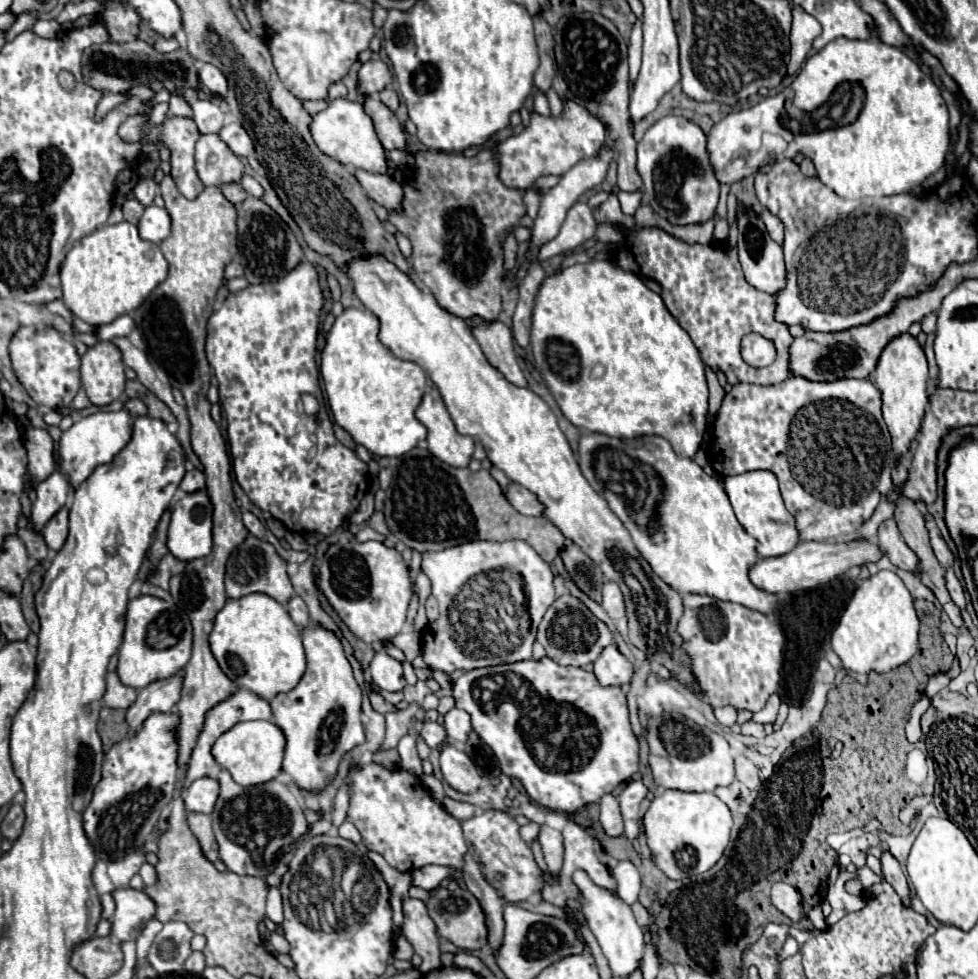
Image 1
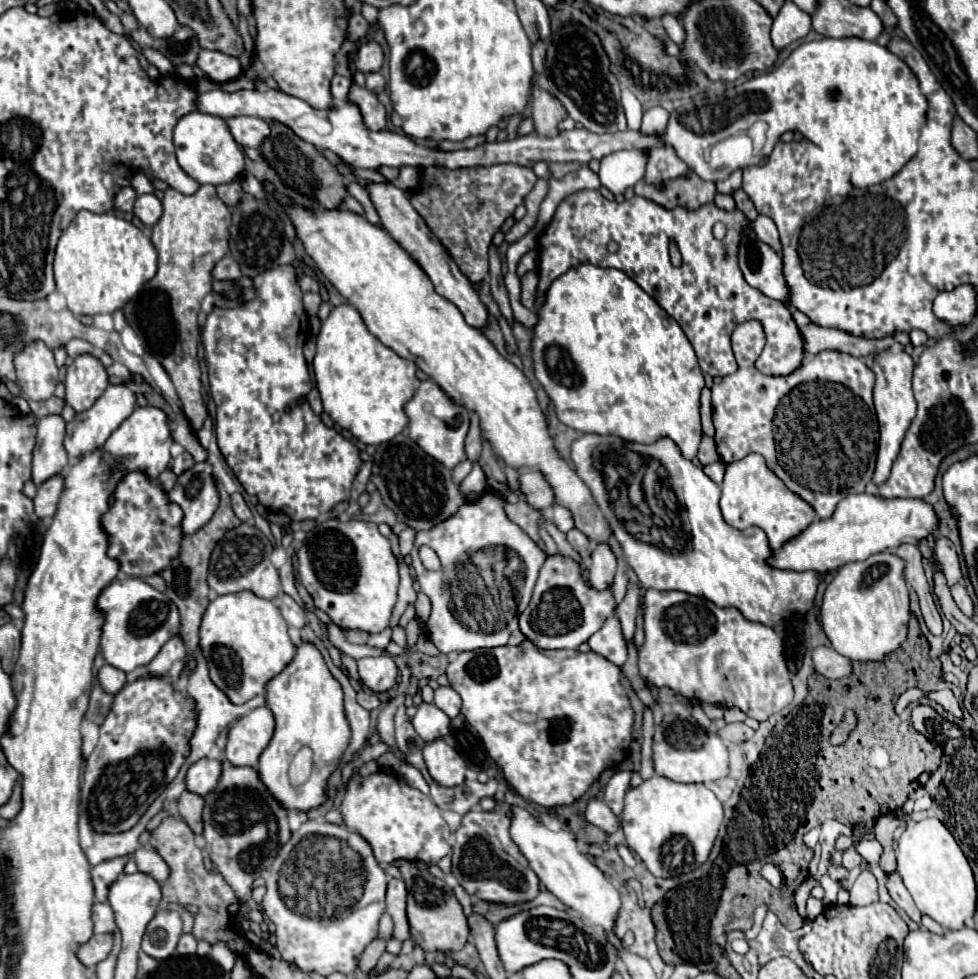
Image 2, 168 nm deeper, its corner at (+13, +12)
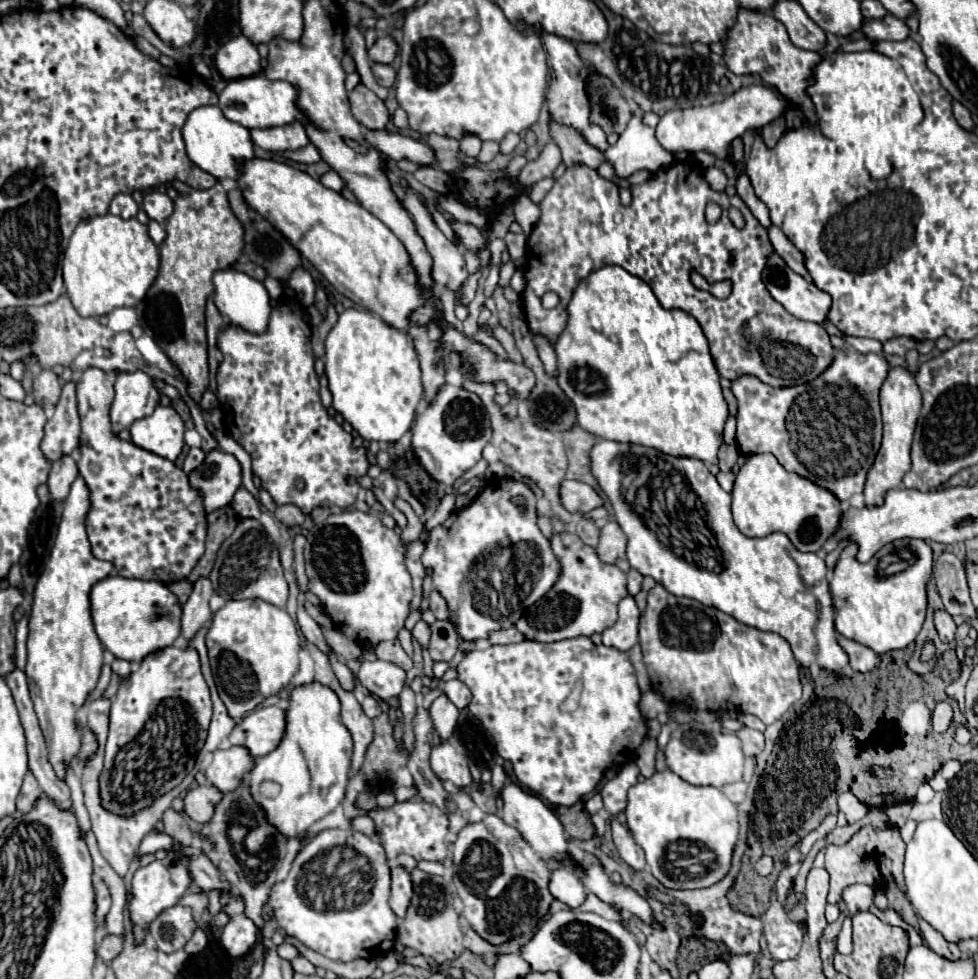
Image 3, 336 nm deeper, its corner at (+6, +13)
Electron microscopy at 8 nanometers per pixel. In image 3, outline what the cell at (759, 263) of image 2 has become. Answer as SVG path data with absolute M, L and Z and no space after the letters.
M770 254L762 272L762 282L776 302L780 302L792 316L822 324L830 306L828 294L818 290L804 276L794 274L778 254Z

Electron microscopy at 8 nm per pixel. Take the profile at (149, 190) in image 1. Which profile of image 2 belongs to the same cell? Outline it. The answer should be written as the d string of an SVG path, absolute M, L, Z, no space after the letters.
M123 187L123 189L117 193L117 197L115 197L115 209L117 209L117 211L123 211L123 213L133 211L135 197L137 197L137 193L133 191L133 187Z

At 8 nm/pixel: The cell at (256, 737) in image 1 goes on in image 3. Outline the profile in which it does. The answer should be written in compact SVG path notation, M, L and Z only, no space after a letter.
M280 706L258 708L248 714L230 734L234 746L246 746L250 756L260 758L272 752L284 736L284 710Z

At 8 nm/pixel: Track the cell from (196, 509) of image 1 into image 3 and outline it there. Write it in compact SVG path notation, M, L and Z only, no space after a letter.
M222 450L208 452L206 460L188 478L190 486L202 494L206 514L228 506L242 482L238 460Z

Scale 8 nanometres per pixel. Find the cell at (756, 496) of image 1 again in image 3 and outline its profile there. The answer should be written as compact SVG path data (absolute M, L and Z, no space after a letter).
M754 454L736 474L732 514L738 530L746 536L760 538L782 532L800 552L820 552L840 522L840 502L828 490L798 474L786 472L772 454Z

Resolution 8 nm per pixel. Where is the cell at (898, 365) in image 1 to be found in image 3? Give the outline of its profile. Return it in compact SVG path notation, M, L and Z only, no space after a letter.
M906 366L890 368L890 372L880 388L880 406L882 406L884 438L882 438L880 454L876 456L876 462L874 462L872 470L868 472L868 482L864 488L866 506L872 506L872 502L880 502L880 494L884 494L884 490L900 486L902 476L910 470L910 444L912 444L912 434L916 428L918 414L922 408L922 394L916 384L914 372L910 372Z

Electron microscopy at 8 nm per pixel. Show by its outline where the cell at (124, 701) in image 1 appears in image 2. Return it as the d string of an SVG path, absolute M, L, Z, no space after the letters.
M103 665L101 671L99 671L99 675L97 675L97 681L99 681L99 685L107 693L115 695L115 693L119 693L123 689L123 685L125 685L127 679L125 679L125 673L121 669L117 669L113 665Z

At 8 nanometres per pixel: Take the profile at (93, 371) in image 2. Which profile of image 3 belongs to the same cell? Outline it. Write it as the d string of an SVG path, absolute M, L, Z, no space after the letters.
M88 368L84 370L80 376L76 376L76 398L78 398L78 412L80 412L80 420L82 420L82 434L80 434L80 440L82 440L82 456L80 456L80 462L78 462L78 470L80 474L84 476L88 488L92 490L92 510L88 512L88 538L92 542L92 550L96 554L96 558L100 560L108 560L114 564L114 568L118 570L120 576L124 578L142 578L142 580L158 580L162 584L170 584L170 582L178 582L178 580L184 580L190 570L196 566L196 562L200 560L200 556L204 554L204 538L206 538L206 514L202 510L202 502L200 502L200 494L196 494L196 490L192 490L188 486L188 476L184 474L184 470L176 468L174 462L166 460L166 458L160 458L152 452L146 452L138 446L134 446L132 442L124 442L120 440L118 436L114 436L110 432L110 404L112 404L112 398L114 398L114 386L106 380L106 372L100 370L100 368Z

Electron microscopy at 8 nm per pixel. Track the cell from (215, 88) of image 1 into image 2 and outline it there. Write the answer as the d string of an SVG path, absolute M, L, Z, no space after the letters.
M203 49L199 53L197 65L213 83L219 83L219 85L233 81L243 73L243 61L239 57L225 55L221 51Z

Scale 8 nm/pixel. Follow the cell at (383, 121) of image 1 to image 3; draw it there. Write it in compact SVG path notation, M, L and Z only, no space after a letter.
M358 84L348 94L348 98L352 104L352 114L362 126L366 126L370 130L382 130L388 124L390 114L386 110L384 102L372 90L368 90L364 84Z

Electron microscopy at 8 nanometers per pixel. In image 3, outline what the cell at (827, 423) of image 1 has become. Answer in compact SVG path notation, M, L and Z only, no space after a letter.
M852 346L834 350L832 364L812 382L788 386L788 388L774 388L766 382L760 382L756 376L738 376L732 382L732 392L738 400L738 430L736 442L742 454L760 454L770 452L776 460L788 470L796 472L810 482L826 488L836 498L852 498L854 494L862 494L866 476L874 464L874 458L880 450L882 442L882 418L880 418L880 404L878 392L888 374L888 362L880 354L860 354Z

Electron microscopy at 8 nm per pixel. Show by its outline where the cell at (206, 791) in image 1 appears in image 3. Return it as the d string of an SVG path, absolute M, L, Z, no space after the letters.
M232 746L230 750L216 750L212 764L206 768L206 778L220 792L234 790L244 778L246 770L252 766L252 756L242 746Z

